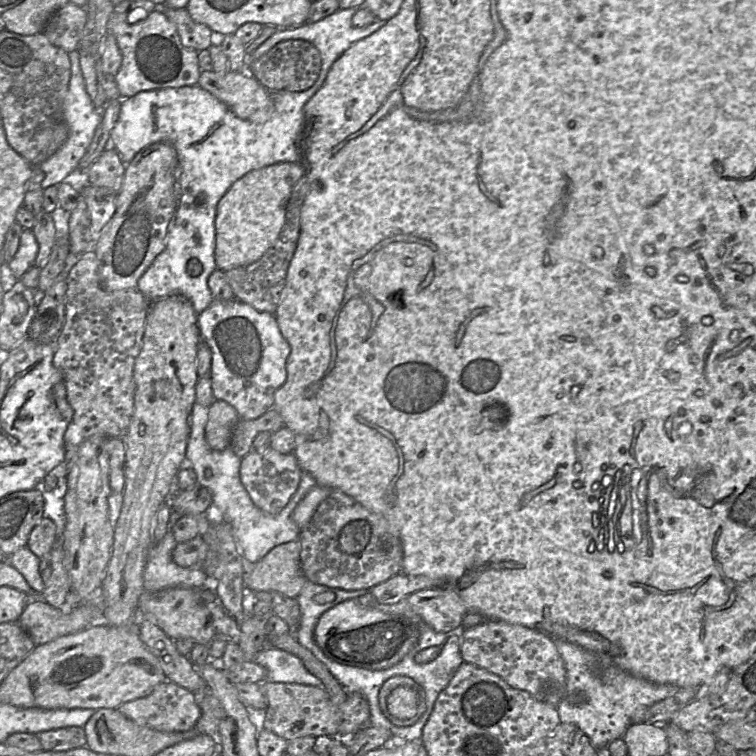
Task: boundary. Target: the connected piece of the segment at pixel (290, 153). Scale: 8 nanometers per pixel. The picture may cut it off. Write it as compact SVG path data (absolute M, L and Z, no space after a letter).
M338 9L315 23L278 29L248 55L247 62L256 60L282 41L301 39L313 44L321 56L320 75L309 89L302 92L270 92L272 115L265 122L237 117L223 102L197 85L143 91L120 99L119 117L110 133L110 141L125 166L143 148L162 141L174 146L181 166L177 180L177 207L169 224L166 246L137 283L137 289L150 305L178 295L188 299L199 314L211 304L213 297L207 281L217 268L217 205L232 184L248 172L281 162L299 163L297 146L304 128L305 104L323 85L336 59L387 22L376 20L363 27L354 27L352 18L357 10Z

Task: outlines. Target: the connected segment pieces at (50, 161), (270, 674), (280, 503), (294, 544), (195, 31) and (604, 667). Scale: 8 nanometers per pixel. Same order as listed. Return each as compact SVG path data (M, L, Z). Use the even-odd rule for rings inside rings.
M71 51L68 55L71 63L71 77L62 108L62 121L67 124L68 138L46 161L42 162L39 166L34 166L40 167L45 174L41 183L43 190L50 186L59 185L64 181L68 181L74 176L74 171L78 168L79 161L86 153L95 131L102 120L103 110L98 110L94 107L86 91L78 52Z
M265 646L254 660L267 670L267 682L296 683L322 686L322 681L306 669L303 661L296 655L273 646Z
M268 445L262 449L251 450L242 458L240 480L258 508L269 514L278 514L297 491L302 472L293 452L282 454Z
M299 540L286 542L272 548L260 561L247 564L244 585L247 592L275 591L296 598L307 582L300 565L301 543Z
M165 6L158 8L161 8L167 18L176 25L183 46L197 52L209 49L211 29L205 24L195 22L186 8L171 9Z
M554 640L566 668L567 696L557 706L560 721L576 725L602 754L613 740L623 737L631 725L643 722L650 706L678 689L633 676L576 644Z

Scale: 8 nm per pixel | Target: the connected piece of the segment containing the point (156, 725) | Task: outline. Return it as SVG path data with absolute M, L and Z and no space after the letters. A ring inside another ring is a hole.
M166 680L147 696L128 701L117 708L136 724L161 732L183 732L192 729L201 716L198 695Z

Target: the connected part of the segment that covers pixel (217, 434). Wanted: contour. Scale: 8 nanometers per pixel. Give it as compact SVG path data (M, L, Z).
M215 400L209 407L205 427L205 439L213 450L222 451L229 447L232 432L240 416L236 409L224 400Z

